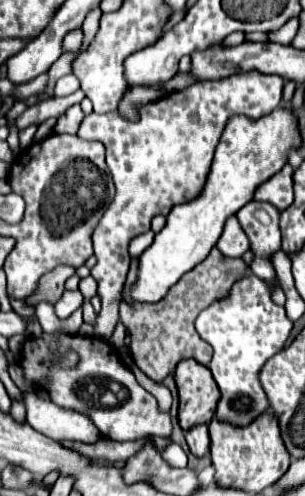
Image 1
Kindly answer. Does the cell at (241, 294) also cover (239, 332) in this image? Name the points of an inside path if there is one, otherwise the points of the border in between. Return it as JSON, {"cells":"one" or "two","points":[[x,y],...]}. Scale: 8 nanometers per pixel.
{"cells":"one","points":[[239,328]]}

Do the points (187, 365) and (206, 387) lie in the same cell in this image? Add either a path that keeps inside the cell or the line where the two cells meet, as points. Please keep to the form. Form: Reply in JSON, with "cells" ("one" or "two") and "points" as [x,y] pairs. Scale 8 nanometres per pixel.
{"cells":"one","points":[[195,374]]}

